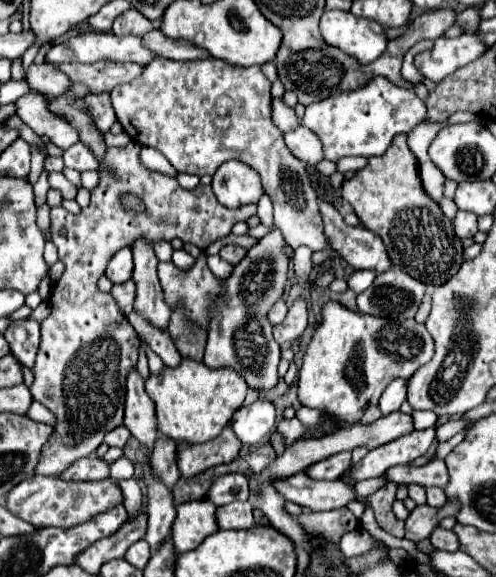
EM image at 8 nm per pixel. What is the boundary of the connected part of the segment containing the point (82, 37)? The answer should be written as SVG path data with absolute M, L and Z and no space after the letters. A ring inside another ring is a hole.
M79 34L77 38L71 38L69 42L51 46L51 50L47 52L45 62L97 62L97 60L113 60L113 62L137 62L141 66L149 64L153 58L157 58L157 54L153 50L149 50L141 38L133 38L133 36L121 36L117 38L115 34Z

